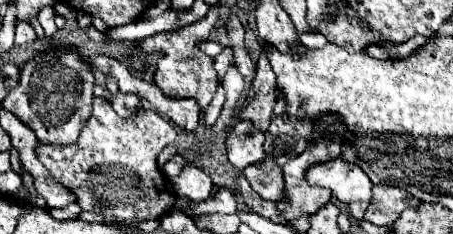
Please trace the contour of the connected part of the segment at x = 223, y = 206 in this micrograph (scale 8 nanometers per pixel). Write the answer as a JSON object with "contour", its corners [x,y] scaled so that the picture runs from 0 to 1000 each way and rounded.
{"contour":[[[486,803],[477,846],[459,846],[450,863],[437,872],[437,906],[419,906],[419,889],[411,897],[415,923],[437,923],[437,915],[517,915],[521,906],[521,880],[525,880],[525,838],[517,829],[517,812],[508,803]]]}

